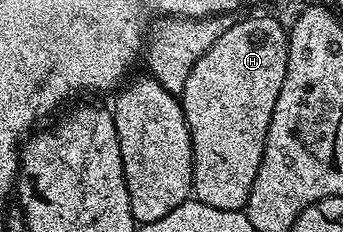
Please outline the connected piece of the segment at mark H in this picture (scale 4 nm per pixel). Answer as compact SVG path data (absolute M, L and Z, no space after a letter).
M243 18L240 22L239 19L232 21L230 28L197 60L185 82L181 101L191 129L191 185L194 197L209 204L209 208L231 211L243 210L247 205L257 168L263 159L269 120L273 116L273 108L285 80L288 33L288 27L282 26L275 18Z

